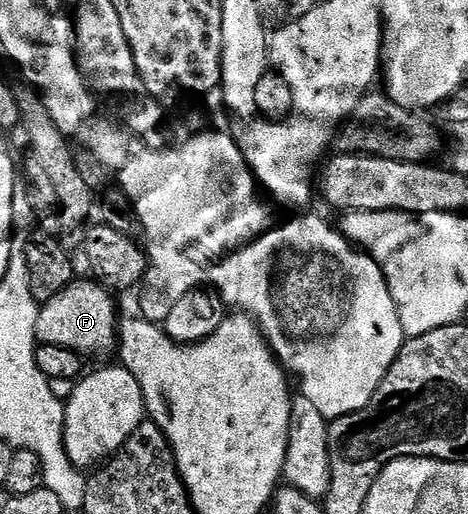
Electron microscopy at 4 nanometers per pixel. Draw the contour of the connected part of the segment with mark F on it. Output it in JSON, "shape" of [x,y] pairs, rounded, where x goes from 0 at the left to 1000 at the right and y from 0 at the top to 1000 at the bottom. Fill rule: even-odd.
{"shape":[[[162,543],[113,582],[90,588],[75,630],[75,661],[83,671],[147,675],[179,696],[229,695],[248,685],[254,667],[259,615],[246,603],[239,564],[222,562],[201,543]]]}

